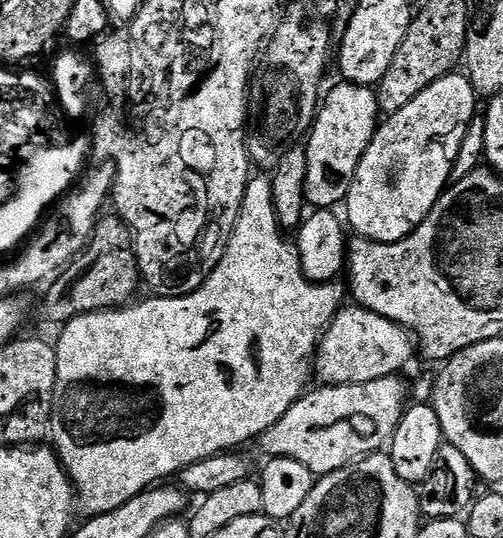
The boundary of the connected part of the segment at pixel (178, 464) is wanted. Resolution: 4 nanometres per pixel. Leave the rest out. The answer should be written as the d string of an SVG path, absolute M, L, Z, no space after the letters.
M253 175L245 187L241 212L238 214L233 233L230 234L228 245L225 246L225 254L200 289L182 297L152 294L149 295L149 300L137 299L119 308L87 312L75 316L70 323L59 329L60 337L54 340L56 389L52 403L50 440L53 440L51 443L54 445L54 451L60 457L60 462L68 471L68 476L78 493L79 507L85 508L89 517L101 516L110 510L118 510L118 506L126 506L126 502L130 502L130 498L134 498L139 492L147 492L149 488L167 481L164 480L167 476L175 477L181 469L194 462L200 462L202 458L239 449L239 444L244 444L247 440L255 441L263 432L270 430L270 426L274 426L274 422L278 422L278 418L282 418L282 414L286 414L286 410L290 410L290 406L294 406L294 402L304 395L309 387L308 376L310 380L314 372L313 357L317 355L320 347L320 337L328 331L332 320L345 303L346 292L343 287L340 289L339 283L336 282L315 284L314 281L308 280L300 265L300 253L297 252L295 243L284 236L287 236L285 229L276 221L271 179L267 175Z

